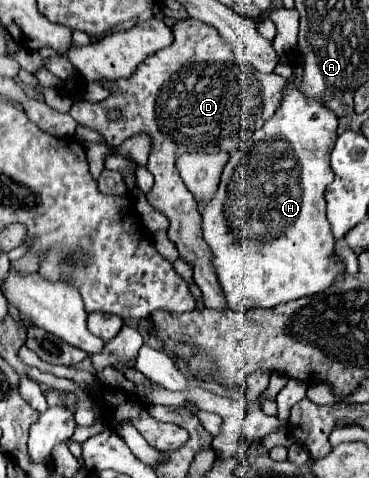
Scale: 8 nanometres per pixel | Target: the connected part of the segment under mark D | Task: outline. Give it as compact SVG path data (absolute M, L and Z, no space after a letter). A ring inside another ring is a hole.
M193 18L177 20L173 36L173 44L149 56L137 68L133 78L103 82L109 90L113 90L111 98L97 104L85 100L75 102L69 114L79 126L97 130L111 146L121 146L127 138L137 134L147 134L151 138L147 168L155 176L155 184L147 194L147 202L169 218L169 238L175 242L183 260L193 264L193 278L203 292L203 306L211 310L225 310L227 302L213 268L213 256L201 238L197 206L189 204L193 196L177 174L177 158L185 152L233 152L277 112L289 80L279 74L233 68L233 52L219 38L217 30ZM107 108L121 108L121 120L111 122L107 118Z

